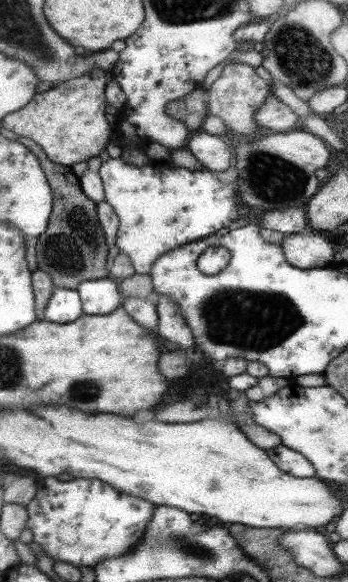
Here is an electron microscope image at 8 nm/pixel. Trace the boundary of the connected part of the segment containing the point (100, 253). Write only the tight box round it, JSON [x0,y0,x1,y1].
[25,139,109,289]

